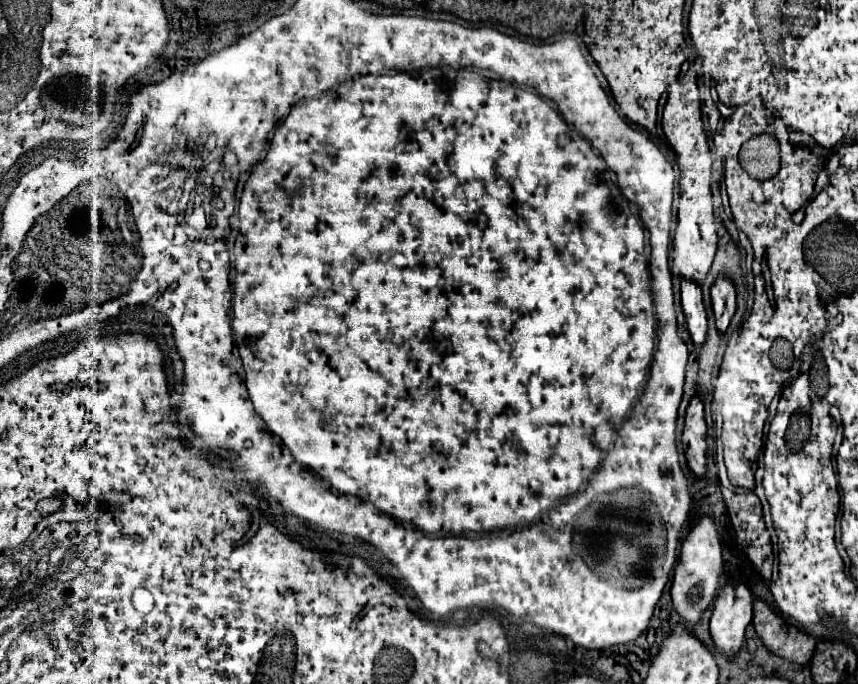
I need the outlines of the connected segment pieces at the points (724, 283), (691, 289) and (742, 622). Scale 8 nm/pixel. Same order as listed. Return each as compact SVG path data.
M717 276L715 284L711 286L711 300L713 300L713 310L717 318L717 328L719 332L725 332L733 314L735 314L735 286L729 278Z
M681 278L681 304L687 316L687 328L697 346L705 342L707 336L707 314L701 298L701 286L689 278Z
M725 584L717 594L711 636L715 646L725 654L735 654L745 638L745 628L753 618L753 594L747 584Z

